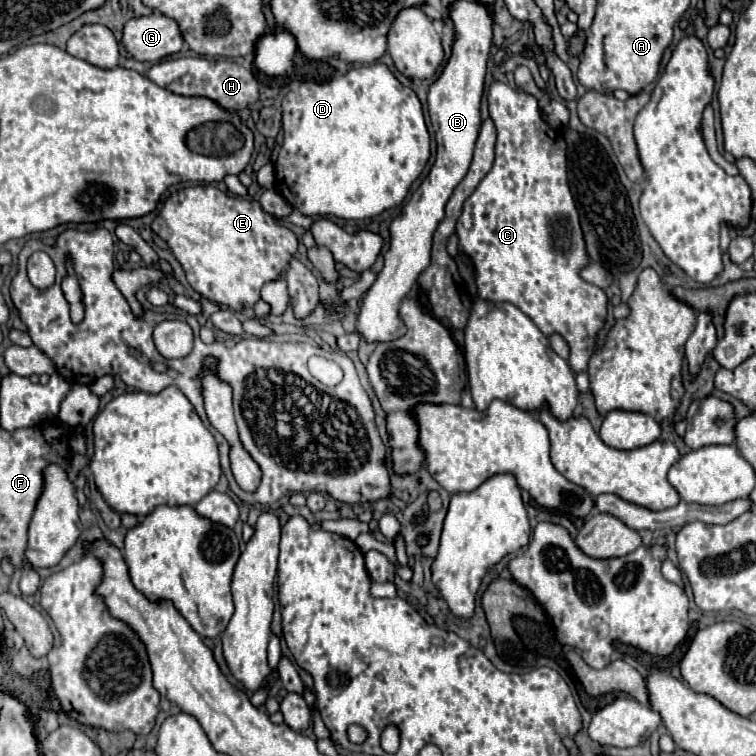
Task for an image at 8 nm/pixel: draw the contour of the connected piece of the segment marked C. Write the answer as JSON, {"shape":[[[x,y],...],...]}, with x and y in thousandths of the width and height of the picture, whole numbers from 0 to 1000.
{"shape":[[[652,107],[644,126],[647,152],[657,171],[657,202],[649,226],[615,266],[612,282],[604,292],[607,332],[620,337],[631,356],[634,393],[649,401],[679,401],[716,435],[718,443],[739,440],[755,459],[753,483],[763,491],[776,491],[776,478],[787,462],[787,446],[803,419],[803,390],[798,382],[771,372],[766,356],[779,348],[766,284],[758,258],[750,245],[747,192],[731,173],[700,123],[681,120],[671,110]]]}

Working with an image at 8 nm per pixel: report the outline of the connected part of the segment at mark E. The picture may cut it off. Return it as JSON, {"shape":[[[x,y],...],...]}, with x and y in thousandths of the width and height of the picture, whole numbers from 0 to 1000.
{"shape":[[[258,245],[229,255],[218,266],[200,300],[202,308],[221,319],[229,337],[242,351],[250,377],[271,396],[292,406],[303,406],[308,411],[335,406],[345,396],[345,380],[356,372],[366,372],[377,358],[382,343],[393,332],[393,313],[380,300],[364,295],[361,284],[351,282],[337,263],[300,258],[298,253],[290,253],[282,245]]]}

